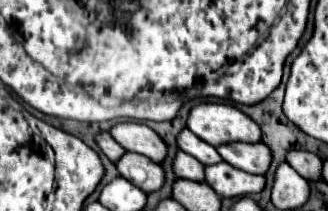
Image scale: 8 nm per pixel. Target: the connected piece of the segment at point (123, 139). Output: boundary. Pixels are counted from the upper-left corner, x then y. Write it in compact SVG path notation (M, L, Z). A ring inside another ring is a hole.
M138 121L116 123L116 125L110 127L108 133L126 151L134 151L134 153L146 155L146 157L150 157L156 163L160 163L166 157L166 145L164 145L164 141L146 123L138 123Z

